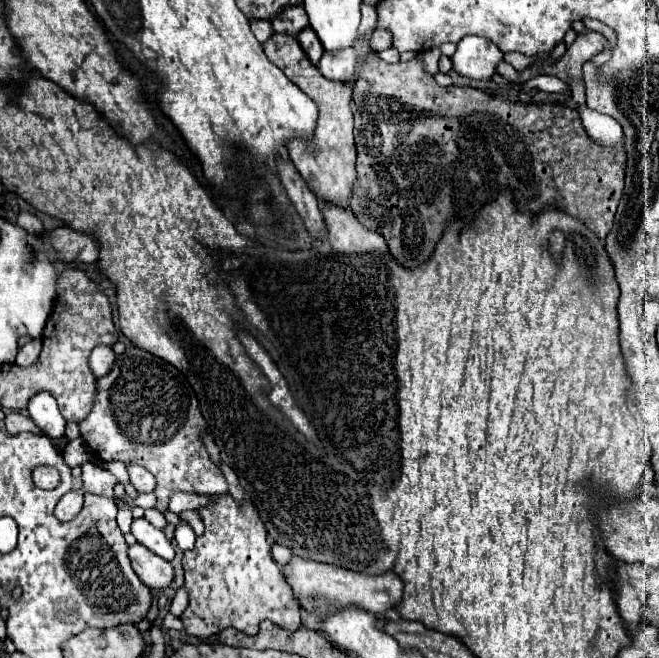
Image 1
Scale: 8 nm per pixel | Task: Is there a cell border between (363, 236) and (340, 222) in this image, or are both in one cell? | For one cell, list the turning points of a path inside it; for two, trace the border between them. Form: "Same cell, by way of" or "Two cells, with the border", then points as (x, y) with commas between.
Same cell, by way of (351, 226)

